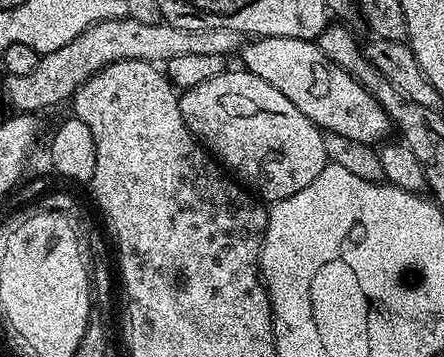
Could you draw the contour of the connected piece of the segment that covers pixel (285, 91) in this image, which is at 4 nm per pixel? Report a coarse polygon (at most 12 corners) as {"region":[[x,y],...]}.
{"region":[[314,41],[246,43],[246,71],[326,133],[373,146],[389,114]]}

